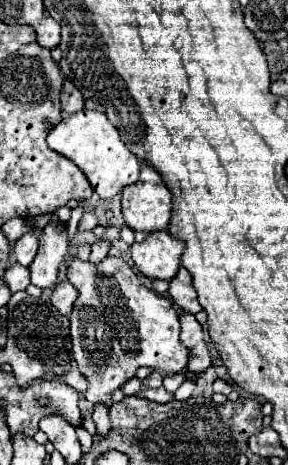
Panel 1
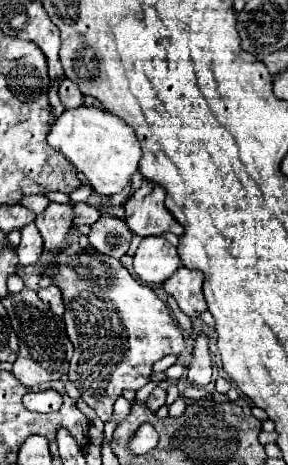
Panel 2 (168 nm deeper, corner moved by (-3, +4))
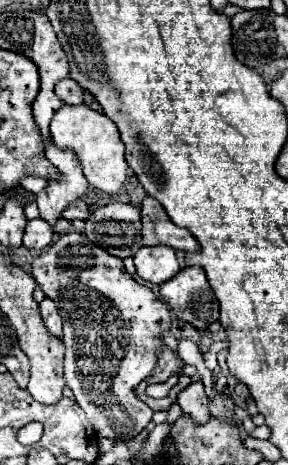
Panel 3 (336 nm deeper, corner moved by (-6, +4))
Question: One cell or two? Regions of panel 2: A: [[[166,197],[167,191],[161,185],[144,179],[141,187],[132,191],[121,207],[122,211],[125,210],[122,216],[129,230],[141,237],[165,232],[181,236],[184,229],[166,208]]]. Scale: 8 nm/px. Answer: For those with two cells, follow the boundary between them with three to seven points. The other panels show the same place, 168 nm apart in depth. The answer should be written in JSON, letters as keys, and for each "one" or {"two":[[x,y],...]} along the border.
{"A":"one"}

